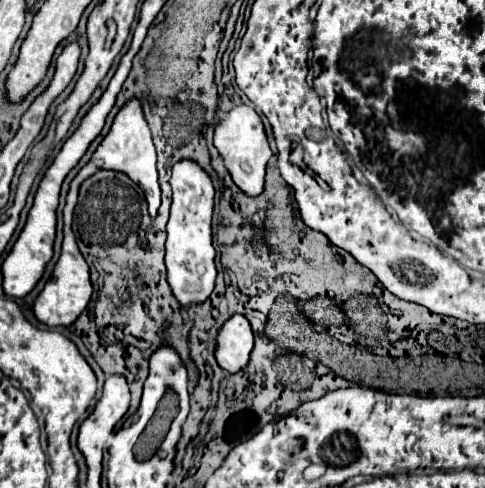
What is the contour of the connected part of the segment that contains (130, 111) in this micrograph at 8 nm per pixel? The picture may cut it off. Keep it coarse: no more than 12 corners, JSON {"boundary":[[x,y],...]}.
{"boundary":[[137,97],[127,101],[91,161],[71,181],[79,185],[99,169],[127,173],[155,219],[161,189],[151,129]]}

